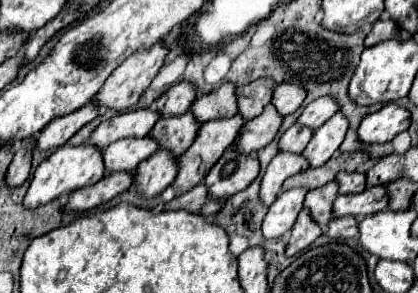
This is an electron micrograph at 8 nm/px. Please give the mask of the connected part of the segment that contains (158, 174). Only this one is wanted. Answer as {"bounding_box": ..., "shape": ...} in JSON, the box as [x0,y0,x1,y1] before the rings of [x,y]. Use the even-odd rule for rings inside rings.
{"bounding_box":[134,149,178,197],"shape":[[[158,149],[152,157],[144,159],[134,173],[134,187],[144,197],[154,197],[176,179],[178,157],[168,149]]]}

